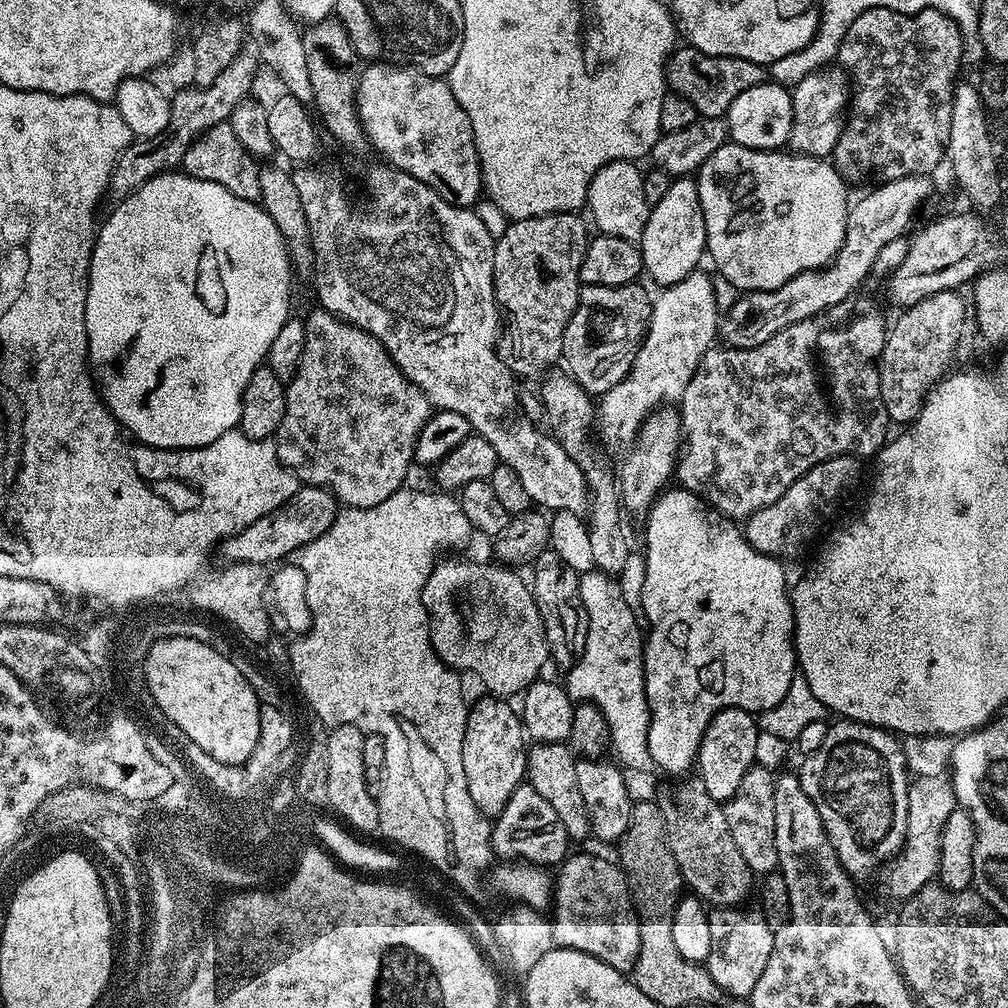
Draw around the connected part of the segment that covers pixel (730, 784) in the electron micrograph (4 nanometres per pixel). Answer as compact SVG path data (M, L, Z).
M724 708L718 714L714 714L702 734L700 752L695 758L698 779L706 786L706 794L710 794L710 798L727 802L738 790L742 774L746 774L746 770L753 767L756 736L758 737L758 720L753 713L741 708Z

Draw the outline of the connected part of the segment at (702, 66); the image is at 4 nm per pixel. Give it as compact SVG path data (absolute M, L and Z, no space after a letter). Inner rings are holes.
M683 46L671 53L668 58L666 75L669 89L675 95L686 98L690 106L696 108L697 113L704 118L727 117L730 106L738 94L750 90L750 86L758 86L765 83L765 65L755 64L746 58L734 58L733 56L711 56L702 54L691 46Z

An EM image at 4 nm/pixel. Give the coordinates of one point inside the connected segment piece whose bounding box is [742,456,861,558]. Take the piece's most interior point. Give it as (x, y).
(781, 529)

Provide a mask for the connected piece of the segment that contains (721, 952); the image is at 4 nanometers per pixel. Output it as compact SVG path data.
M744 906L713 907L708 913L712 943L706 967L721 993L732 998L747 998L752 995L754 986L758 986L758 978L762 978L762 970L766 970L766 962L770 962L770 950L774 950L774 930L768 925L766 918L759 911L747 912L746 909Z

